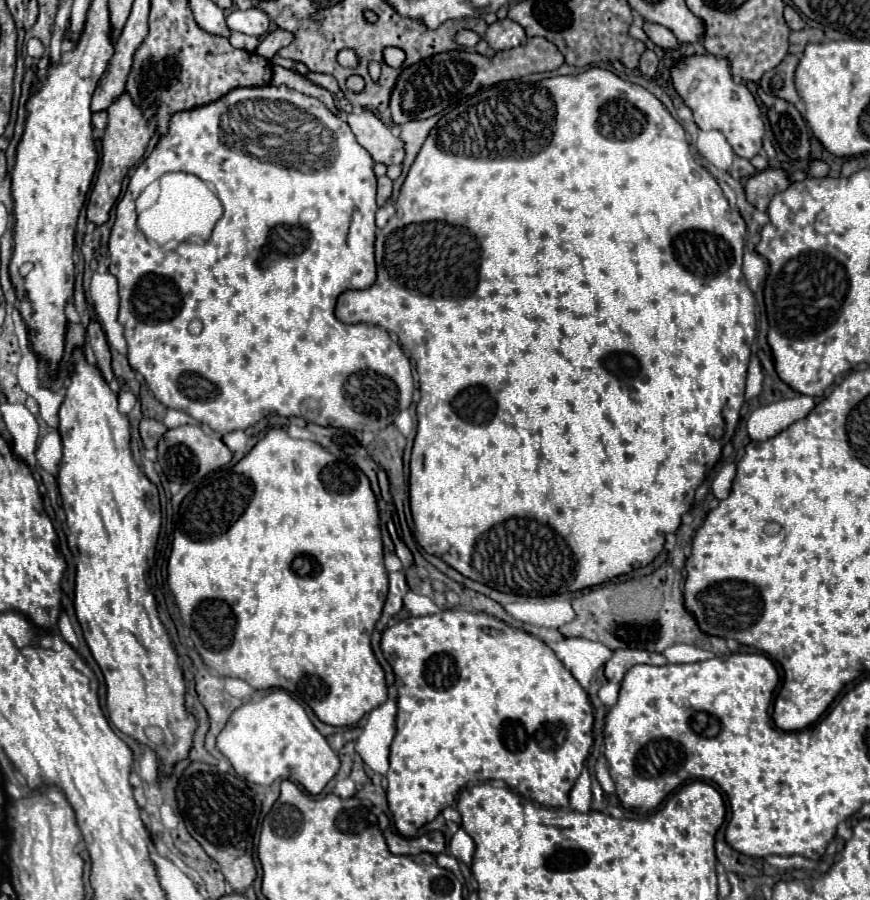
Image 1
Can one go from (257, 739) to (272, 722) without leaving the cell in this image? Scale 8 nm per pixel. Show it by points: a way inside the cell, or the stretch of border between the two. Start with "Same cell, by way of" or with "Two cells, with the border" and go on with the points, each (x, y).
Same cell, by way of (263, 730)

